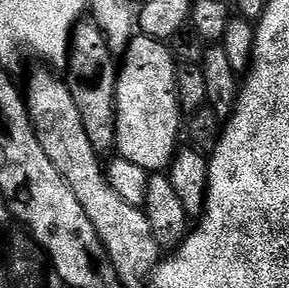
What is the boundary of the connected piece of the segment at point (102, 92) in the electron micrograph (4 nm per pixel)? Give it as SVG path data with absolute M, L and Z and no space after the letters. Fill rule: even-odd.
M92 18L78 20L69 38L69 58L67 61L67 83L79 115L83 118L83 130L91 138L94 148L104 150L117 138L117 74L118 61L109 51L108 44Z

